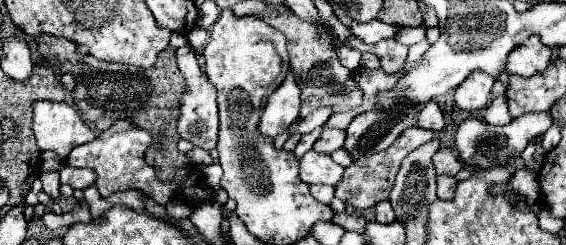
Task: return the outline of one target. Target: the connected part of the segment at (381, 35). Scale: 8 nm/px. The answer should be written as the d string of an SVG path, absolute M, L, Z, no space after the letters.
M370 20L366 24L352 24L350 34L360 38L364 44L376 44L380 40L396 38L402 28L404 26L400 26L400 24L386 24L382 20Z

